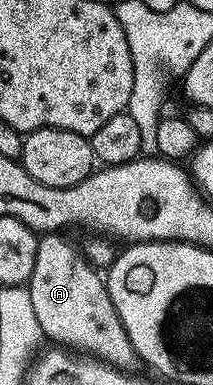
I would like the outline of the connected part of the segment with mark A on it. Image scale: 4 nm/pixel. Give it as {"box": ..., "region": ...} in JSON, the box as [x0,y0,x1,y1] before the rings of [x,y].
{"box":[28,233,136,369],"region":[[[46,233],[39,238],[36,269],[32,269],[28,284],[43,336],[54,342],[51,344],[89,355],[101,363],[110,363],[119,369],[133,368],[136,363],[134,346],[128,341],[128,333],[112,305],[103,276],[64,236],[62,233]]]}

